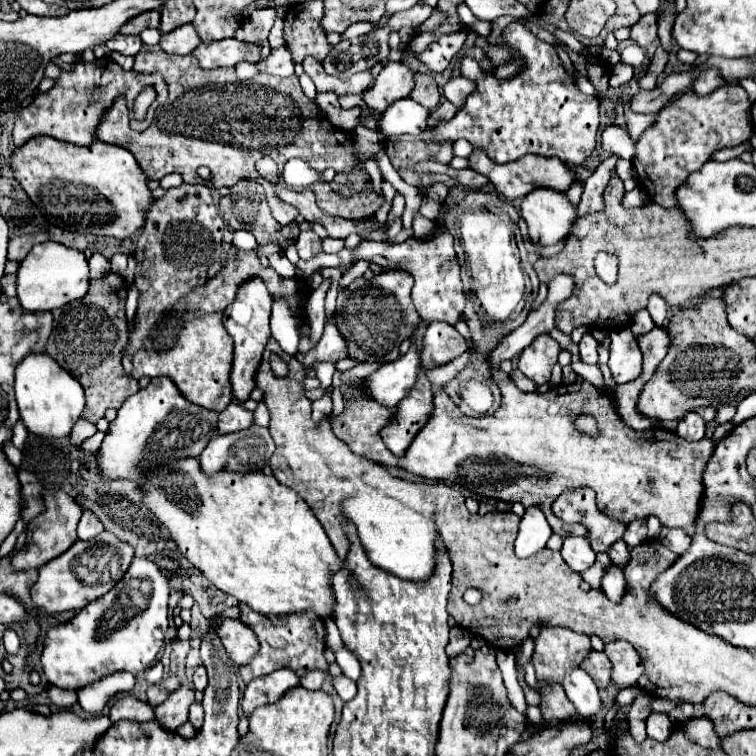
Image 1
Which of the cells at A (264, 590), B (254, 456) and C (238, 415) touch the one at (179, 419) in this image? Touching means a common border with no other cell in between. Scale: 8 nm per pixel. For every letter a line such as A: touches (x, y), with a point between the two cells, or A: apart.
A: touches (166, 465)
B: touches (207, 444)
C: touches (216, 423)

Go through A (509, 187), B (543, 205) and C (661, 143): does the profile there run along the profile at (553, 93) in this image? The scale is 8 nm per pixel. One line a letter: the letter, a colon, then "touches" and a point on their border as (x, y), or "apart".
A: touches (520, 156)
B: apart
C: apart

